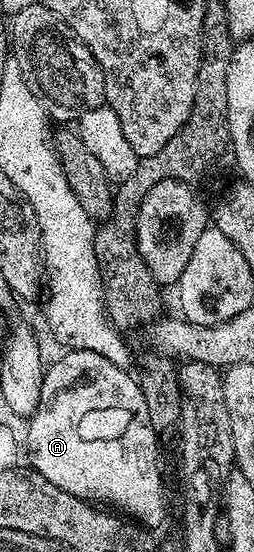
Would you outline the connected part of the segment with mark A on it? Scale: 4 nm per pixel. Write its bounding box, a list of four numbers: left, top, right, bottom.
[25,349,167,528]

